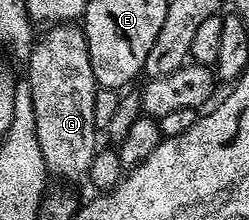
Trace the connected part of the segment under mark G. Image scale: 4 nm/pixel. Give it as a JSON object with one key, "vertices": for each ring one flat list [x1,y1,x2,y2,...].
{"vertices":[[76,23,54,24,43,32,42,36,40,33,36,37,27,57,27,95,33,99,39,150,43,150,45,167,52,175,54,172,65,180,77,180,80,176,82,179,88,177,99,150,99,129,95,122,95,100,99,85,91,70,91,54,87,50,85,33]]}

